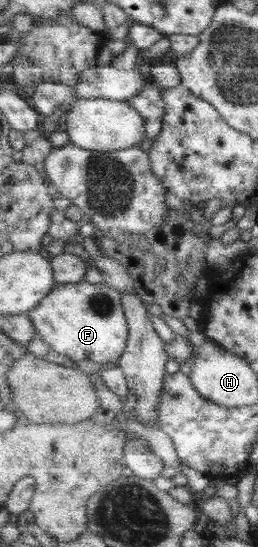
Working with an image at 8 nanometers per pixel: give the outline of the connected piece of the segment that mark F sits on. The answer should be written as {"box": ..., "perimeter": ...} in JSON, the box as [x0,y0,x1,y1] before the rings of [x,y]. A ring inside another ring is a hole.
{"box":[27,281,129,363],"perimeter":[[[85,281],[78,283],[56,284],[53,290],[33,309],[27,312],[36,326],[40,338],[50,347],[52,356],[69,360],[73,363],[89,359],[104,363],[120,361],[129,342],[129,323],[122,303],[123,294],[105,282],[92,284]]]}

